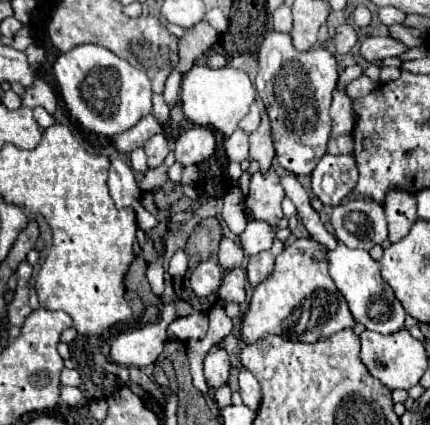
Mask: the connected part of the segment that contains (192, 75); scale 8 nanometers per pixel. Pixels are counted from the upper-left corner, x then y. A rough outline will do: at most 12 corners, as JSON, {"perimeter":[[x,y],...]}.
{"perimeter":[[195,65],[183,113],[231,135],[255,101],[245,71]]}

